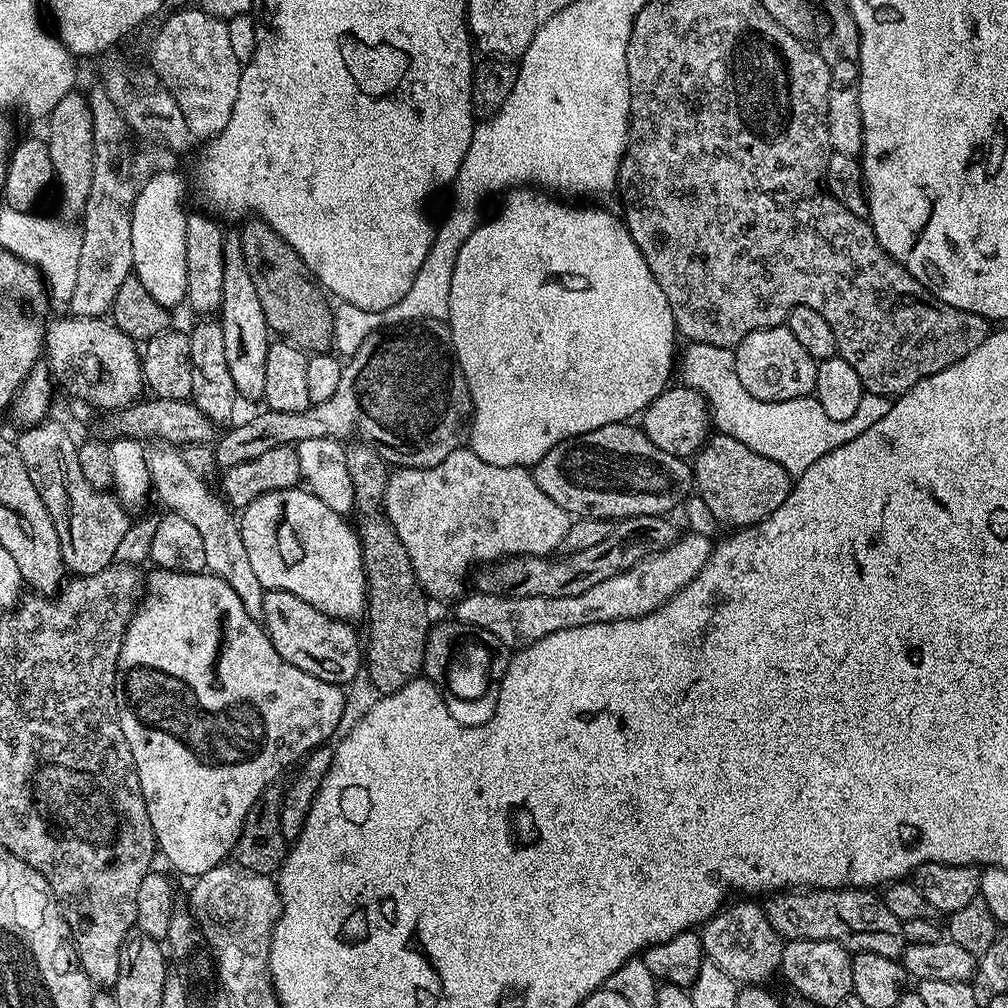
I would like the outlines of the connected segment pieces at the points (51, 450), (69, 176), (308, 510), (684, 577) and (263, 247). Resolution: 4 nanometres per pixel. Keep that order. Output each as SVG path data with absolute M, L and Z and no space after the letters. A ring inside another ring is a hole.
M45 418L39 424L29 424L23 429L21 436L15 437L18 454L22 454L22 462L26 466L26 474L30 474L30 482L34 482L34 490L38 490L38 498L42 498L42 506L50 514L54 522L54 530L58 530L58 542L62 550L64 567L69 573L78 576L98 574L98 570L106 570L115 561L115 550L121 543L130 523L129 509L121 503L119 497L111 491L95 488L86 482L82 469L78 467L78 444L72 436L53 418Z
M73 90L66 94L66 96L62 98L62 102L58 102L58 106L54 106L54 110L47 113L46 120L48 120L46 143L50 150L54 188L60 191L60 212L58 212L58 216L59 219L65 222L76 222L84 215L86 194L90 194L90 182L94 178L92 115L90 114L87 95L85 95L83 91L80 93L80 90Z
M303 487L279 488L273 492L262 494L258 498L254 498L238 516L240 522L240 533L242 534L242 542L246 546L246 554L250 558L250 567L254 570L254 575L258 577L258 582L262 582L265 590L277 588L278 590L286 590L290 594L294 594L298 598L302 598L302 602L310 602L310 606L314 606L314 610L322 610L327 616L332 616L336 620L347 620L356 622L356 619L363 617L366 612L368 603L368 587L364 578L364 563L362 562L362 550L360 549L360 538L357 529L351 523L348 524L343 515L334 510L330 510L330 506L326 506L326 502L322 502L312 492L305 490Z
M695 530L689 533L689 536L681 535L670 547L643 556L632 568L614 574L614 578L606 578L606 582L598 582L595 586L590 586L590 590L582 590L582 594L550 598L495 596L489 592L469 591L455 601L455 619L461 624L467 624L472 630L490 630L490 634L494 634L509 646L515 645L515 640L518 642L517 645L527 646L536 640L546 638L546 634L574 626L598 622L609 624L615 620L639 620L640 617L656 611L665 601L672 599L674 594L678 594L678 590L686 587L708 561L714 544L707 540L707 535Z
M248 218L238 229L242 254L246 258L246 270L250 270L250 279L254 282L254 290L258 293L258 302L262 302L262 314L266 314L266 322L273 333L287 338L291 343L305 350L328 350L332 348L332 313L333 305L328 305L330 301L329 293L320 287L312 271L298 258L298 254L270 226L265 220L259 218Z

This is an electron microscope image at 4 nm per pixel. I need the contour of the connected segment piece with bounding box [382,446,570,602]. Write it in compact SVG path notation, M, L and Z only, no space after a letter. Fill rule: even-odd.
M468 446L454 450L445 460L438 462L438 466L433 468L397 467L389 475L382 507L384 515L394 526L402 546L406 546L406 554L410 554L410 562L416 575L416 581L420 583L421 588L429 597L435 598L437 596L438 599L449 600L449 602L455 601L465 591L464 579L467 578L468 571L470 571L470 576L473 569L485 562L495 562L506 556L547 556L555 553L560 548L562 538L566 538L566 530L570 523L570 513L562 506L558 506L558 502L554 502L554 498L550 498L550 494L542 494L542 486L538 486L535 475L529 469L518 466L490 466L490 462L482 462L482 458L478 458L478 454L474 454L471 447Z

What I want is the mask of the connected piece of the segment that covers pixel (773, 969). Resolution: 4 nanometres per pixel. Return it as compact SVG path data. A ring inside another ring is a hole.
M740 898L737 904L729 903L703 925L700 941L704 944L704 954L713 960L737 985L764 984L770 976L776 976L785 941L770 926L759 903L751 904L751 899Z

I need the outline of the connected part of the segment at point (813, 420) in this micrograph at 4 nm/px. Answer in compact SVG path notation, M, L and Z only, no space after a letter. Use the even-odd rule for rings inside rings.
M694 342L686 347L688 348L685 352L683 349L678 364L679 371L680 368L682 370L681 381L704 395L715 429L721 435L737 438L738 442L749 446L755 453L778 462L794 478L804 473L830 450L864 434L883 415L889 413L892 405L889 397L865 393L852 418L834 420L827 417L822 404L813 395L779 401L760 400L754 398L739 381L733 349Z

